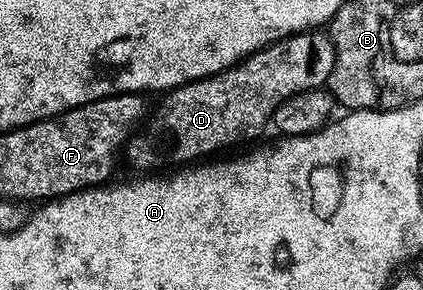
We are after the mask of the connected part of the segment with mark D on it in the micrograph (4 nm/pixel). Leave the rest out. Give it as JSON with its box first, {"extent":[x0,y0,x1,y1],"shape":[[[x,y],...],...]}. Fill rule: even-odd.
{"extent":[161,29,335,162],"shape":[[[324,29],[302,30],[261,50],[248,54],[242,62],[228,66],[223,72],[209,78],[200,78],[177,86],[164,95],[165,107],[161,118],[165,121],[165,158],[169,162],[193,162],[205,158],[216,150],[235,146],[239,142],[249,142],[257,138],[270,125],[273,113],[288,97],[308,90],[320,90],[328,83],[331,68],[335,64],[333,39]]]}

